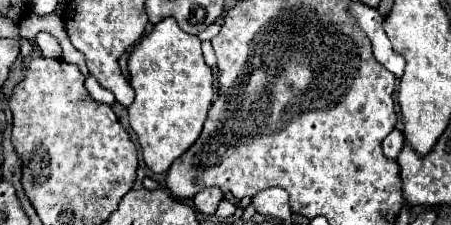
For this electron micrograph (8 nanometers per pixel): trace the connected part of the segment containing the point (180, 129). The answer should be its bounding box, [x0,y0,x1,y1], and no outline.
[128,17,212,173]

